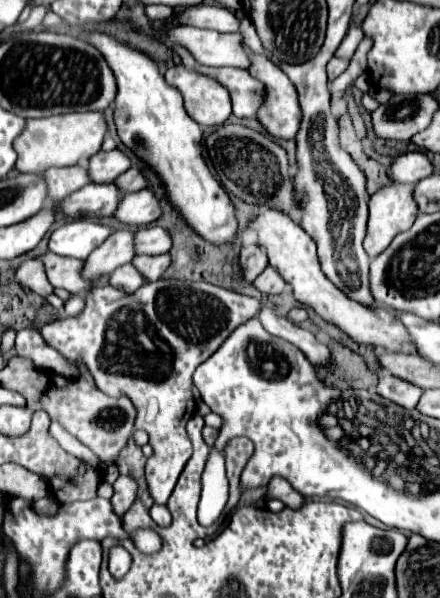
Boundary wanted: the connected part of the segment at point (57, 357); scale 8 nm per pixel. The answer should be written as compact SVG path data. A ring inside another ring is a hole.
M26 327L20 329L16 335L16 353L24 359L30 359L36 367L44 369L44 371L56 371L62 377L78 377L78 373L74 373L74 363L70 363L66 357L62 357L58 351L50 349L42 335L38 333L36 327Z

